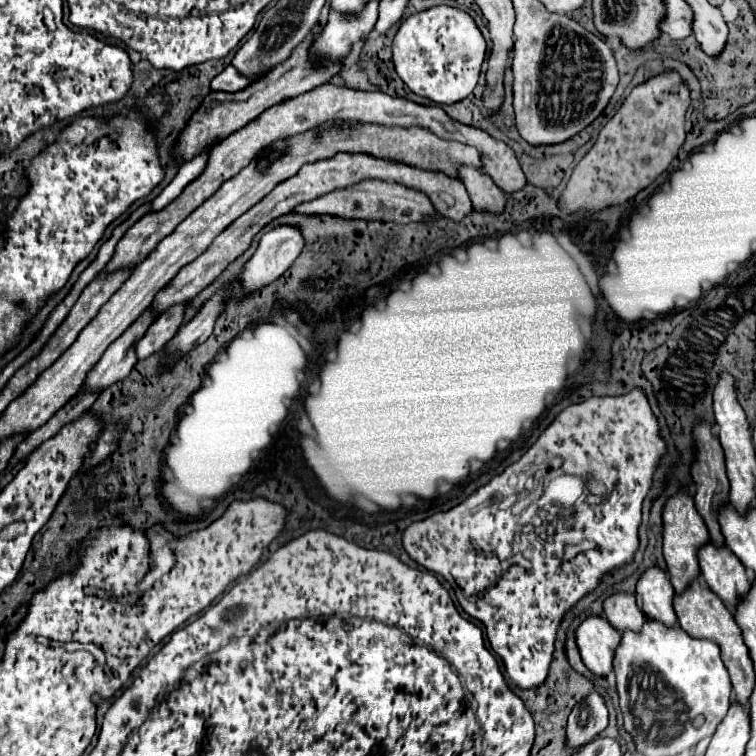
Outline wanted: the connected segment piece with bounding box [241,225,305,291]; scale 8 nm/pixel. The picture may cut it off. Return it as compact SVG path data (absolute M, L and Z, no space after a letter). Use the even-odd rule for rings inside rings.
M279 225L267 231L241 273L245 291L257 291L281 277L299 257L303 245L305 239L297 225Z

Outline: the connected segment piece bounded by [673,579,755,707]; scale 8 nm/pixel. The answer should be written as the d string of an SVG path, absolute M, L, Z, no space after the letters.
M693 581L689 585L689 589L681 595L675 595L675 611L679 617L679 625L695 639L707 639L713 641L715 645L719 645L721 649L721 659L731 675L731 683L733 683L733 699L739 705L747 705L749 697L753 693L753 685L755 685L755 669L753 669L753 659L749 657L749 649L741 637L741 627L737 625L733 613L723 605L723 601L701 581Z

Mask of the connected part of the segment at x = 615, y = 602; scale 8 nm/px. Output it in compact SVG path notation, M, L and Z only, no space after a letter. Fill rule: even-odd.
M617 593L617 595L609 597L609 599L603 603L603 609L605 609L607 621L609 621L619 633L625 633L625 631L637 631L637 633L639 633L641 627L643 627L643 623L645 623L645 615L643 615L641 609L637 607L633 595Z

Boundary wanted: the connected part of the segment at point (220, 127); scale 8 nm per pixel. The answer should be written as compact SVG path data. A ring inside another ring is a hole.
M309 35L307 41L297 49L297 53L287 59L287 63L277 65L273 71L269 71L269 77L259 77L257 81L253 81L249 87L237 91L237 93L225 93L225 91L211 91L203 103L199 105L199 109L191 115L191 119L185 123L185 127L179 133L179 139L175 143L173 149L173 157L175 159L193 159L197 157L203 149L207 149L209 145L217 143L219 139L227 137L233 129L241 129L247 121L255 119L259 113L263 113L265 109L269 109L271 105L275 105L277 101L289 99L293 95L311 91L313 87L319 87L321 83L327 83L333 75L337 75L341 71L341 67L337 67L335 63L331 63L331 67L327 65L323 71L313 71L311 63L307 61L307 53L311 47L315 35Z

